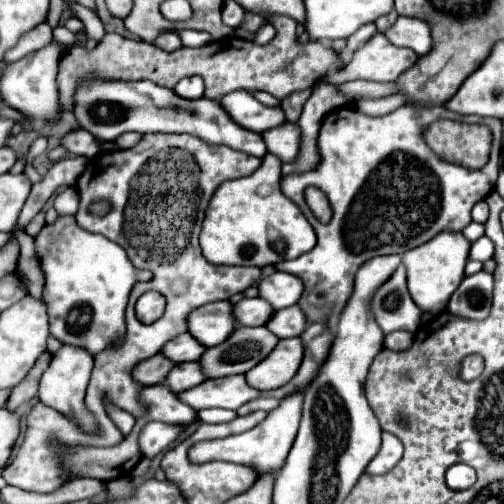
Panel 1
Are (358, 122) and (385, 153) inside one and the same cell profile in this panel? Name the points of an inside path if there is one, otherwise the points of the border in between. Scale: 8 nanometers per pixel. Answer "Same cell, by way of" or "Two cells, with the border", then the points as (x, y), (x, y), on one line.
Same cell, by way of (369, 137)

